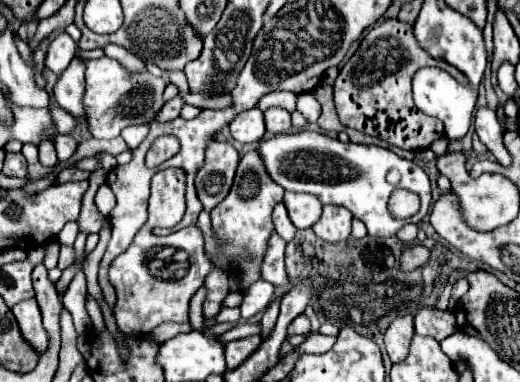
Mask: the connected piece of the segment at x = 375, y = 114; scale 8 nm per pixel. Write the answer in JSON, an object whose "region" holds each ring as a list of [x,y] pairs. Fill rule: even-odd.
{"region":[[[386,19],[376,23],[368,35],[362,39],[358,51],[348,59],[340,69],[340,75],[334,83],[334,105],[340,117],[340,123],[362,133],[380,137],[390,145],[400,149],[418,149],[428,147],[434,139],[444,137],[440,119],[424,115],[414,107],[412,101],[412,77],[420,67],[440,67],[463,84],[468,79],[456,67],[446,61],[432,59],[414,37],[414,27],[410,23],[400,23],[400,19]]]}

